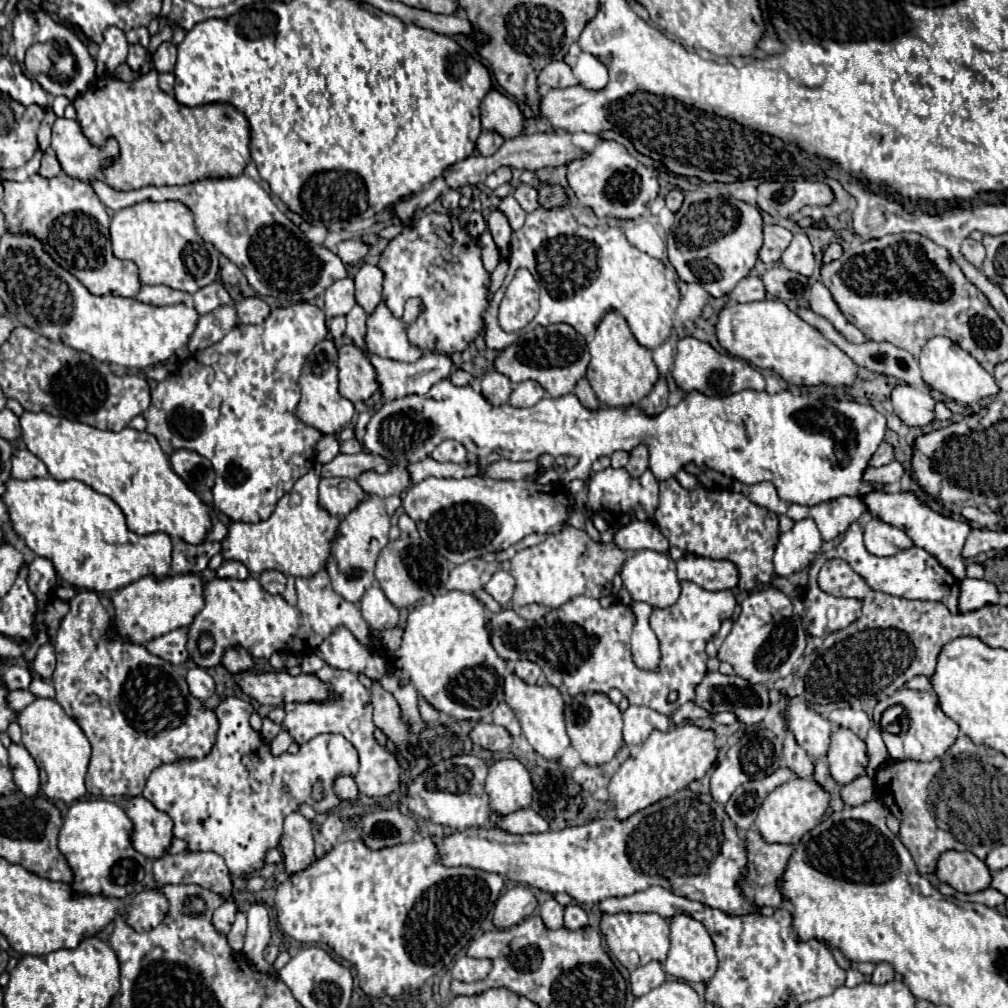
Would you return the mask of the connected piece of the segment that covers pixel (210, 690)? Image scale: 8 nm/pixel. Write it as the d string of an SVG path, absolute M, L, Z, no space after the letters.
M191 668L187 672L187 684L191 694L199 700L207 700L215 694L215 682L203 668Z

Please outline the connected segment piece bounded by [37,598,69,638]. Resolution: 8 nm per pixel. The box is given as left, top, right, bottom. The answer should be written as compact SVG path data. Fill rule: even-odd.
M55 598L55 600L47 606L47 610L45 610L43 614L37 614L37 624L39 624L39 622L45 622L45 624L47 624L47 632L49 632L49 636L53 638L55 632L57 632L59 622L61 622L61 618L67 614L67 610L69 610L69 604L63 602L63 600L59 600L59 598Z

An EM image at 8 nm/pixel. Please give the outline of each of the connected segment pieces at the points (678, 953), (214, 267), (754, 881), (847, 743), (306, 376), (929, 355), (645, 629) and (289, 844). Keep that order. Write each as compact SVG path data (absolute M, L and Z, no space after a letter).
M679 914L671 918L671 950L663 964L665 972L671 976L685 980L685 982L709 982L717 970L717 954L711 936L707 934L705 926L691 916Z
M145 200L123 208L115 212L109 230L113 254L137 264L141 284L165 284L193 294L195 290L211 284L219 272L219 252L215 246L201 240L193 224L191 210L181 202Z
M755 830L745 836L749 852L749 874L741 880L745 896L757 906L781 908L783 894L779 894L779 878L787 870L787 862L794 848L790 844L767 843Z
M843 726L835 728L827 750L827 762L833 780L837 780L837 784L849 784L853 778L865 774L865 742Z
M325 338L315 346L315 350L307 356L303 366L299 386L301 386L301 402L297 406L297 418L309 426L321 430L321 434L337 434L341 426L345 426L353 414L353 404L339 394L339 368L337 368L337 346L331 338Z
M935 336L925 344L919 366L923 370L923 380L931 388L943 392L947 398L957 400L959 404L973 404L983 396L995 396L999 392L995 378L969 352L965 352L959 344L951 342L945 336Z
M633 602L631 610L637 618L633 626L633 638L631 638L633 660L641 668L655 670L659 662L659 642L655 638L655 632L649 626L649 616L653 608L647 602Z
M291 812L285 818L285 828L279 846L285 856L287 874L305 870L315 860L311 822L301 812Z

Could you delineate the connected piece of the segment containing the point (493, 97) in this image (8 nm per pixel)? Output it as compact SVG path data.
M491 90L481 102L481 124L483 130L495 132L505 140L525 134L525 118L521 110L509 96L497 90Z

